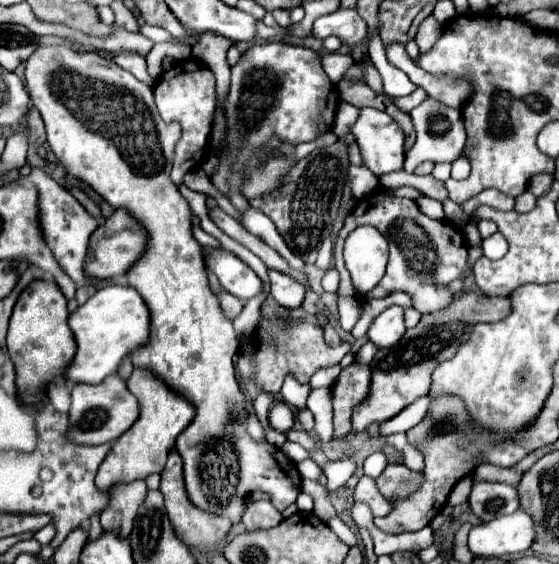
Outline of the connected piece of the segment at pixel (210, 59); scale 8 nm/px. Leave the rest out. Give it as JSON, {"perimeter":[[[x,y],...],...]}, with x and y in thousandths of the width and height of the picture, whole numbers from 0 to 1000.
{"perimeter":[[[369,55],[358,62],[358,73],[343,80],[343,101],[372,115],[386,133],[386,161],[390,161],[390,186],[394,176],[408,165],[411,147],[411,119],[404,112],[404,90],[411,87],[415,73],[386,62],[383,55]]]}

